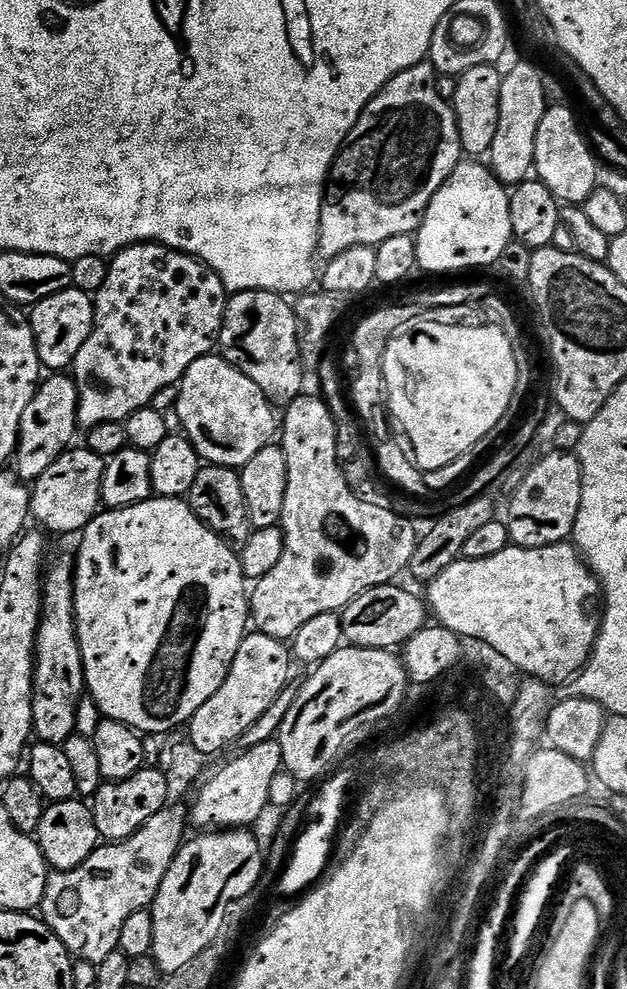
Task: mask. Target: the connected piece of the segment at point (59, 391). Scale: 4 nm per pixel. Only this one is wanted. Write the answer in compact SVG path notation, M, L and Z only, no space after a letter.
M55 373L49 377L40 382L36 394L23 410L19 422L14 470L18 479L23 482L35 482L46 467L50 466L73 443L72 438L75 432L78 432L75 381L63 373Z

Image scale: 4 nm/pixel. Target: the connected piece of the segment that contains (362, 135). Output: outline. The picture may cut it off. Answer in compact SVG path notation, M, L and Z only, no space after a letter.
M428 62L398 74L370 101L344 139L324 189L318 252L325 261L333 260L342 254L342 250L350 250L354 246L375 248L377 244L386 242L386 238L412 236L420 228L434 194L438 194L446 178L450 178L452 171L462 163L456 116L451 103L438 94L437 79L436 69Z

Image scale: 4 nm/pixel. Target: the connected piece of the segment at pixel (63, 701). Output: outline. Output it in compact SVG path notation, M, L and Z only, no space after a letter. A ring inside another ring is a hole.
M71 559L54 560L46 568L44 615L40 617L40 629L36 635L36 679L32 681L32 730L37 741L63 746L71 736L77 735L78 708L82 701L86 699L86 685L84 682L82 650L76 637L74 564Z

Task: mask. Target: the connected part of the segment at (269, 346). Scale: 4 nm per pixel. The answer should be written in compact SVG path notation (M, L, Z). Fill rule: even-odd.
M266 290L231 293L218 341L219 355L246 374L246 378L250 378L250 382L254 382L254 386L276 406L286 406L301 395L303 388L300 387L306 379L300 364L296 310L284 300L287 299L281 293Z

